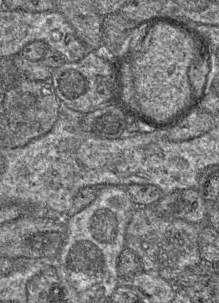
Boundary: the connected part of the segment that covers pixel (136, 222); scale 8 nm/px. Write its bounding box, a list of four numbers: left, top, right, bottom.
[125,206,202,283]

